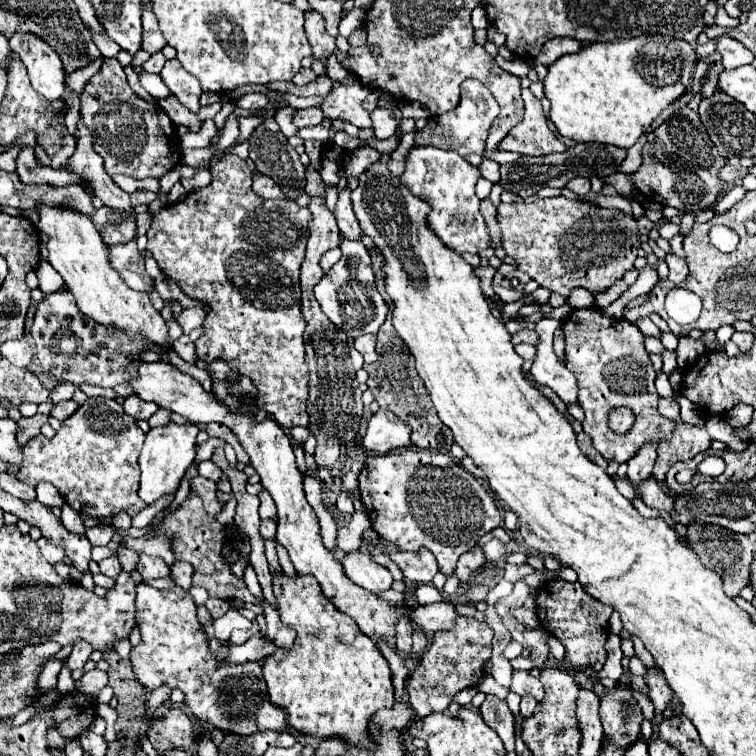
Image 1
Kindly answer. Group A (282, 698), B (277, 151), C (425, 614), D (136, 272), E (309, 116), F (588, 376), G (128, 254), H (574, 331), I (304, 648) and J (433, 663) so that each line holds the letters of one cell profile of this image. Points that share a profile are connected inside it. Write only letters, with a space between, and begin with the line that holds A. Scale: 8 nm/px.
A I
B
C
D G
E
F H
J

